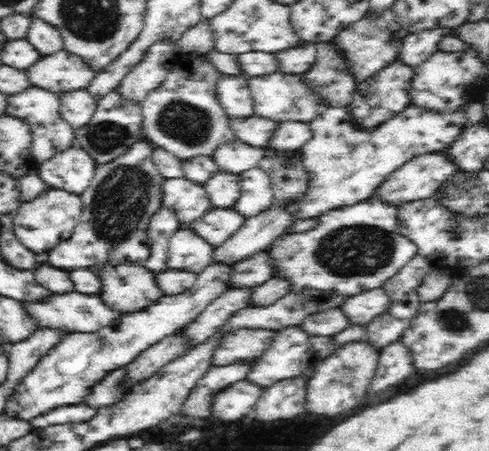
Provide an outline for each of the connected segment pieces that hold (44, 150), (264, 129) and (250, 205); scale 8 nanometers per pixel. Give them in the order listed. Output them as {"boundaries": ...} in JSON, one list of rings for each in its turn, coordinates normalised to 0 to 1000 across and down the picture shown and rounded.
{"boundaries":[[[[61,193],[49,204],[16,213],[16,244],[12,253],[57,266],[65,275],[65,324],[61,337],[78,364],[96,359],[131,333],[151,322],[155,299],[143,273],[127,259],[127,228],[123,228],[123,208],[78,193]]],[[[532,255],[507,264],[470,262],[474,286],[487,310],[499,313],[515,324],[554,333],[552,310],[560,306],[560,288],[569,284],[569,271]]],[[[524,373],[493,388],[495,432],[479,463],[503,483],[524,479],[558,450],[556,399],[546,377]]]]}

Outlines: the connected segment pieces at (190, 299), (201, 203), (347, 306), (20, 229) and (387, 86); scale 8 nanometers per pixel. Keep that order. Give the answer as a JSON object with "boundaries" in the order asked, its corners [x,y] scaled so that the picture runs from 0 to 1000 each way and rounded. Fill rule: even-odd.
{"boundaries":[[[[442,579],[427,585],[405,605],[401,625],[356,656],[335,656],[335,663],[274,694],[258,694],[229,723],[207,727],[190,738],[147,736],[127,749],[119,767],[110,767],[94,789],[86,789],[76,809],[41,843],[25,880],[14,887],[4,914],[16,927],[61,936],[74,922],[94,918],[119,900],[160,896],[164,882],[200,840],[225,820],[266,809],[268,803],[305,767],[329,756],[337,745],[397,714],[409,694],[448,661],[470,634],[474,608],[483,603],[479,583]]],[[[380,395],[335,401],[335,457],[354,466],[378,501],[413,486],[438,459],[417,412]]],[[[777,636],[712,659],[697,678],[703,694],[720,707],[720,718],[748,723],[759,710],[798,687],[802,665]]],[[[104,419],[76,439],[47,448],[41,470],[29,479],[27,514],[53,550],[70,557],[82,572],[121,537],[139,532],[155,501],[168,490],[172,446],[164,432],[125,419]]],[[[814,129],[765,164],[740,175],[728,188],[728,204],[720,213],[716,231],[710,233],[714,246],[720,248],[720,262],[728,264],[728,273],[740,273],[744,284],[761,284],[826,244],[840,228],[838,208],[847,160],[849,149]]]]}

